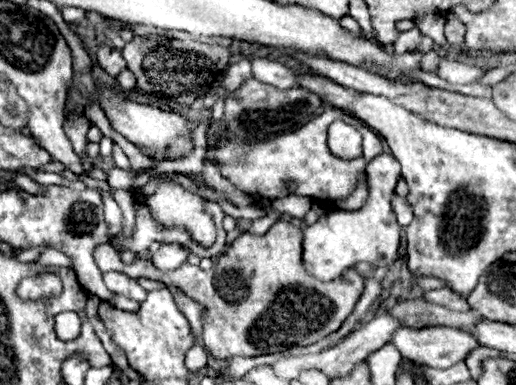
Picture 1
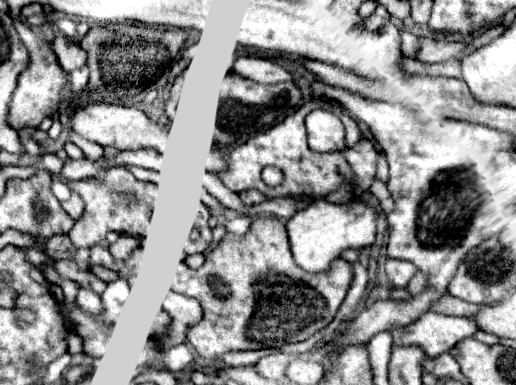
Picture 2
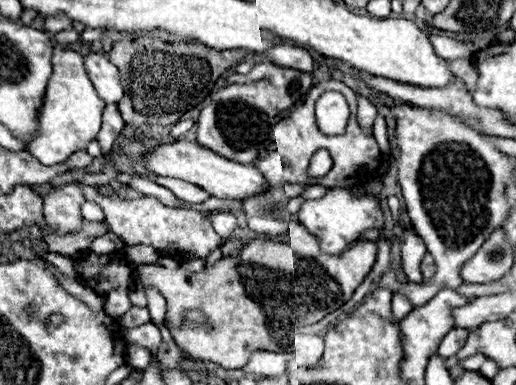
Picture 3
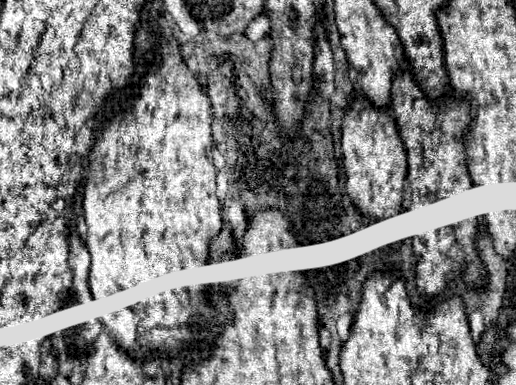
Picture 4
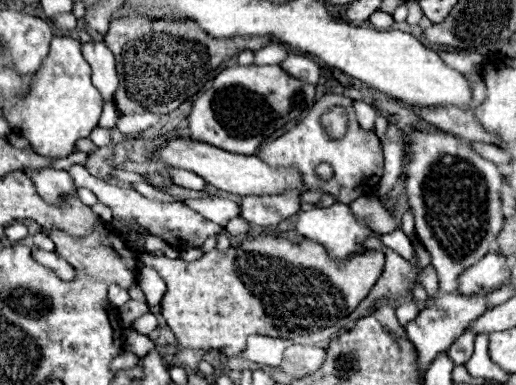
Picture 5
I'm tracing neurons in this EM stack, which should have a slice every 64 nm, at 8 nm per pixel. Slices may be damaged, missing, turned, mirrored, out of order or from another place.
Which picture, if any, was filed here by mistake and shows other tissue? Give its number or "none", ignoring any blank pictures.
4

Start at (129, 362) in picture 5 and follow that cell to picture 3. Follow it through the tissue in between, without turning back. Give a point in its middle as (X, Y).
(121, 374)

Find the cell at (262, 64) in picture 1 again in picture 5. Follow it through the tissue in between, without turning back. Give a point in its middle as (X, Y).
(303, 68)

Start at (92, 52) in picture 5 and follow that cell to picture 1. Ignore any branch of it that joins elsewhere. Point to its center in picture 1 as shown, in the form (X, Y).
(113, 62)

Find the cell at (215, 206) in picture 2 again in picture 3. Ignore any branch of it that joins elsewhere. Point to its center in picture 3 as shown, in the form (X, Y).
(191, 194)

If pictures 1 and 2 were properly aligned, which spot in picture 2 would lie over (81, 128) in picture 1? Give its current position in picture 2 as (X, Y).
(31, 120)

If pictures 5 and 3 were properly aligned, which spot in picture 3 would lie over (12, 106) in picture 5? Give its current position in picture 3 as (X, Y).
(14, 118)

